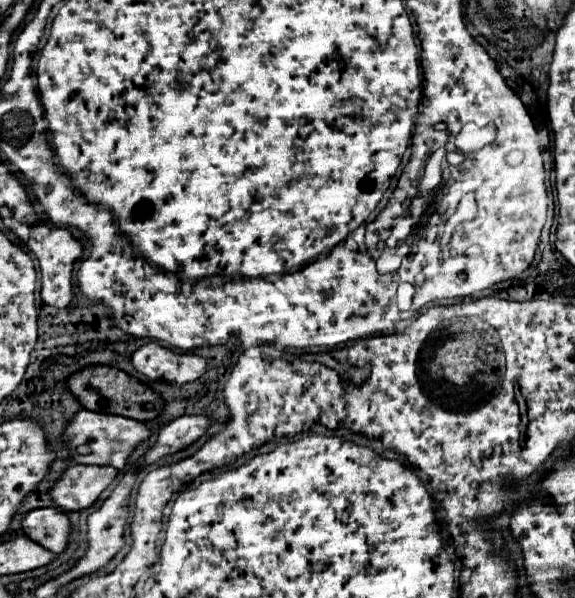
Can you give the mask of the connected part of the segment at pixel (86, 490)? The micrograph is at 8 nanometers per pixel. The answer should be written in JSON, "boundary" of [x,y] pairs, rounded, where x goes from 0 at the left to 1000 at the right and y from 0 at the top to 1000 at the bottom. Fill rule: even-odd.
{"boundary":[[[123,779],[89,819],[89,833],[117,856],[148,853],[169,839],[203,793],[207,786],[193,779]]]}

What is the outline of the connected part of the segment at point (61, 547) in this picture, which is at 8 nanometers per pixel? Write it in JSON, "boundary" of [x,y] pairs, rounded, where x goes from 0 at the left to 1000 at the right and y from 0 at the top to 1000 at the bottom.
{"boundary":[[[71,849],[57,853],[40,866],[40,886],[43,893],[71,910],[75,916],[89,923],[113,923],[120,893],[123,893],[123,873],[113,856],[103,849]]]}

